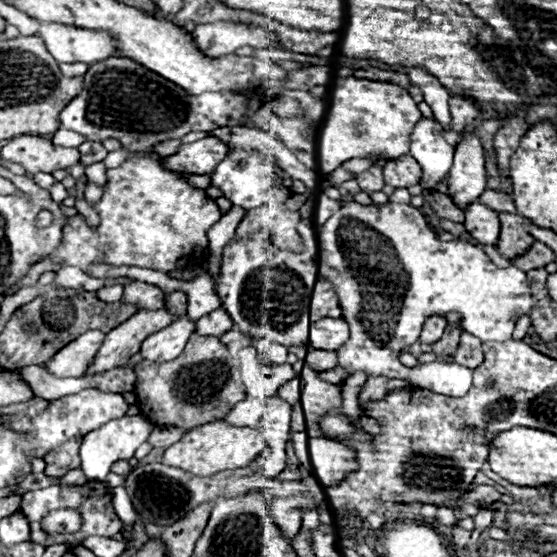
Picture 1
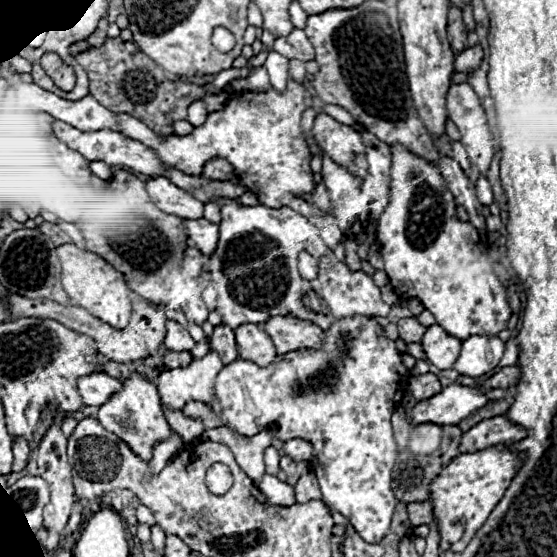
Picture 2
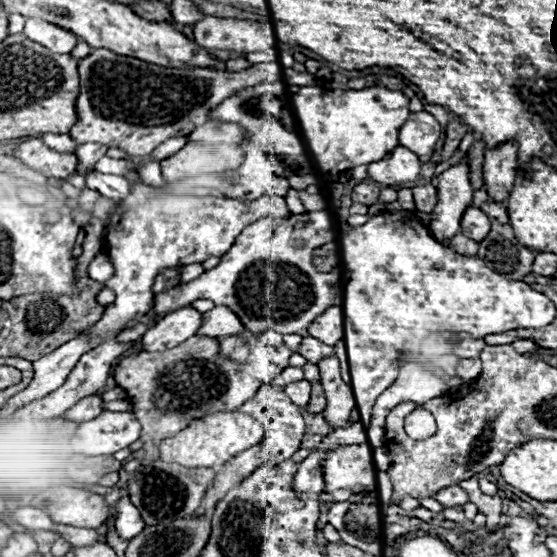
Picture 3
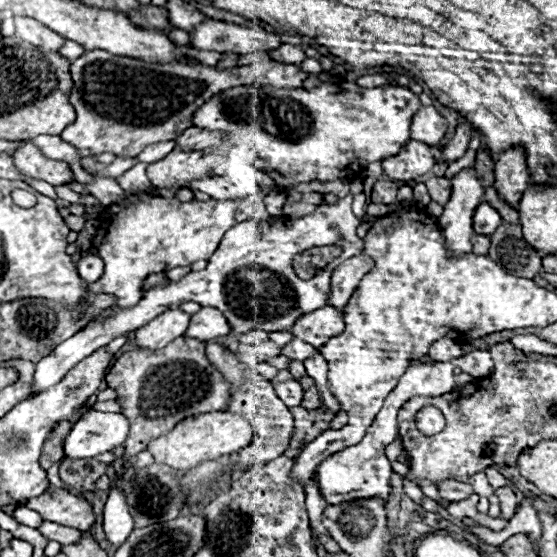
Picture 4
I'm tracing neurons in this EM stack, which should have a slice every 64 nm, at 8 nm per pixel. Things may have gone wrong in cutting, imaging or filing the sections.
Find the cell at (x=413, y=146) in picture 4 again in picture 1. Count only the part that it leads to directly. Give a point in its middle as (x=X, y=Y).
(x=402, y=172)

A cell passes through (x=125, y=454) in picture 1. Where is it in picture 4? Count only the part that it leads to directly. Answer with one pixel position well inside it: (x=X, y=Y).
(x=102, y=432)

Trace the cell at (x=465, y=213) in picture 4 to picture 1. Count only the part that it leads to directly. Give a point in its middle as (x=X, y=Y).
(x=468, y=182)

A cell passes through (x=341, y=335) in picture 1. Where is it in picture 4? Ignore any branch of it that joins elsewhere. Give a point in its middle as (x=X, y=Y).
(x=317, y=328)

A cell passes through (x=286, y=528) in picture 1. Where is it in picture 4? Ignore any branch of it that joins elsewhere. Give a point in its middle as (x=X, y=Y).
(x=415, y=294)

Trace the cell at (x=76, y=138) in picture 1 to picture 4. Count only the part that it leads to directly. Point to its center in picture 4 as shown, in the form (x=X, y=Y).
(x=52, y=146)

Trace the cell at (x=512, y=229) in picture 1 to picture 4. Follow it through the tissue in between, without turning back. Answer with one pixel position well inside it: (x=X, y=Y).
(x=509, y=250)

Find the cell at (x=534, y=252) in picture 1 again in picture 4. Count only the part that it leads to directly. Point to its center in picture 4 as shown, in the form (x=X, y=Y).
(x=556, y=263)

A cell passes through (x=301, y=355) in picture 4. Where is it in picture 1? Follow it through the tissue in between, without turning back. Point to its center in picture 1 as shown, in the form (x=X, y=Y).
(x=320, y=360)

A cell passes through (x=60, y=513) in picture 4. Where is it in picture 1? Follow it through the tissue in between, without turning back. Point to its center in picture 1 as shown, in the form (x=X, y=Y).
(x=94, y=501)

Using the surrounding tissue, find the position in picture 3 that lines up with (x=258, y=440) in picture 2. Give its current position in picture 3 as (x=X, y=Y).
(x=406, y=372)

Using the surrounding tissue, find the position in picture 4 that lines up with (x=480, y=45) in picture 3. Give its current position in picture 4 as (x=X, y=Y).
(x=490, y=42)

